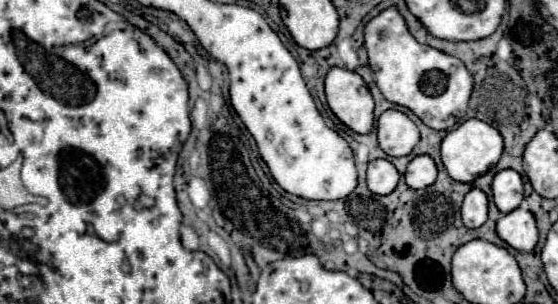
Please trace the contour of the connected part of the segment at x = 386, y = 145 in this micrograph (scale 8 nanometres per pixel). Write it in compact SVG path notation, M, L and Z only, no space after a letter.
M386 110L378 118L380 148L388 156L408 156L420 140L418 126L400 110Z

